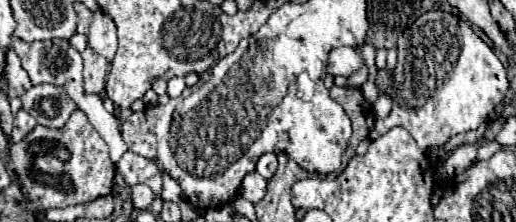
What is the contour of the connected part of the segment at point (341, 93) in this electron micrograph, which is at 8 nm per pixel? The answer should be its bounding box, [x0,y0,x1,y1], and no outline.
[331,87,375,170]

